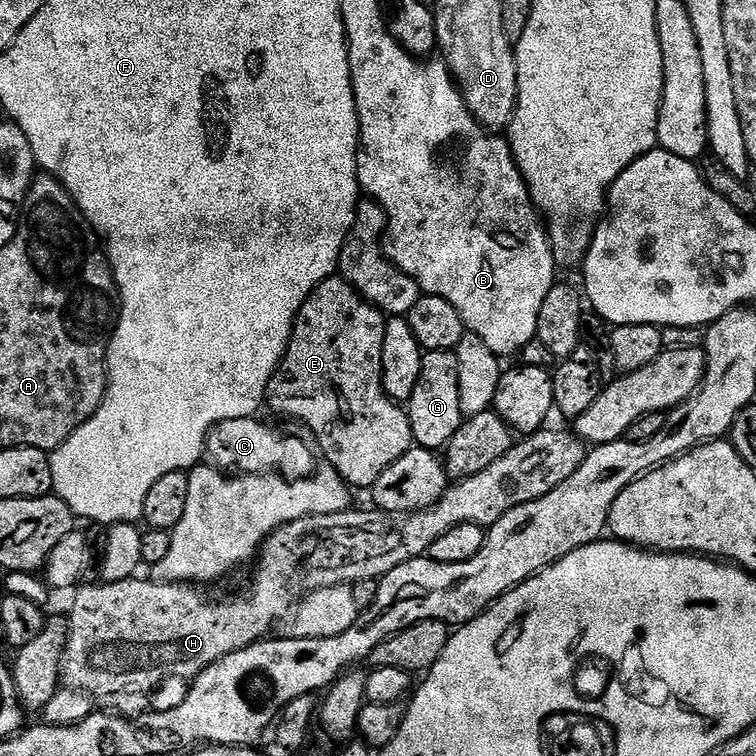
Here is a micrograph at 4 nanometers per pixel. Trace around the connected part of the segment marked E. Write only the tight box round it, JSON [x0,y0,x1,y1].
[266,276,414,490]

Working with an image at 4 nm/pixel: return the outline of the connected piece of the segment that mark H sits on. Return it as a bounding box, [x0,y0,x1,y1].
[62,430,586,718]

